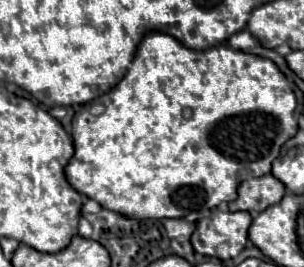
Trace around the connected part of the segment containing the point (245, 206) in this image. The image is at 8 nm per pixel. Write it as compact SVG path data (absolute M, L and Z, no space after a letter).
M265 174L259 178L243 180L237 194L239 198L229 202L229 210L245 210L251 216L257 216L267 206L279 204L279 200L285 196L285 186L273 174Z

